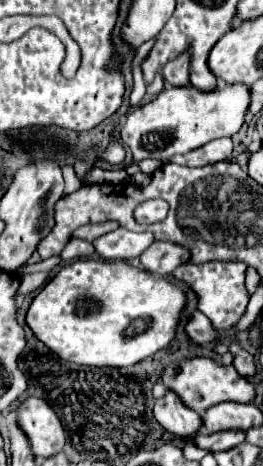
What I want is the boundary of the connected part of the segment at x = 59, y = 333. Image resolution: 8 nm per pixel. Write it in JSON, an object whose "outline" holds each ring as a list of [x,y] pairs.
{"outline":[[[75,260],[65,264],[55,278],[33,298],[27,310],[27,326],[33,330],[51,352],[59,358],[83,364],[83,366],[131,366],[157,350],[165,348],[179,322],[181,308],[185,304],[183,292],[167,280],[153,278],[149,272],[131,266],[127,262],[103,262],[103,260]]]}

